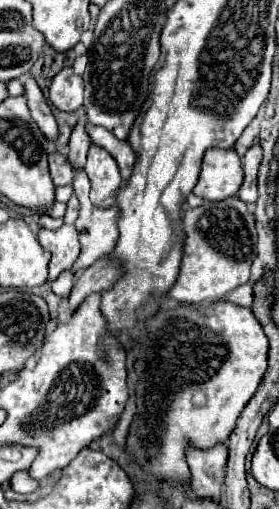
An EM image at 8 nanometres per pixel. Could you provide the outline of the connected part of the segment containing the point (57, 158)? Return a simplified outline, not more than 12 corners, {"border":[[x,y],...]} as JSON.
{"border":[[50,153],[54,185],[70,185],[74,169],[66,155]]}

